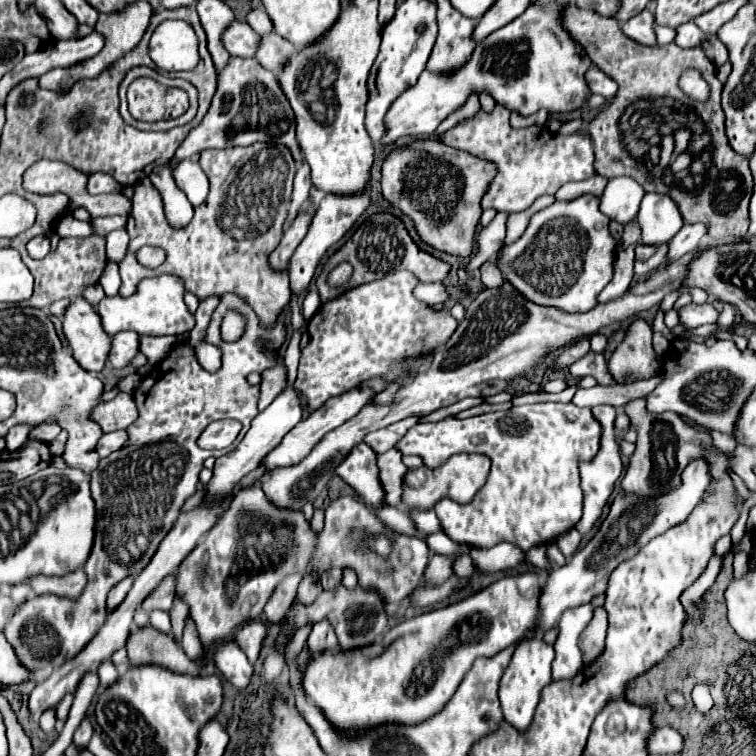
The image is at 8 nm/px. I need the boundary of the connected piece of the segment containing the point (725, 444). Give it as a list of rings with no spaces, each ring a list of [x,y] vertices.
[[[712,430],[710,434],[712,434],[712,438],[714,438],[714,442],[718,444],[718,448],[720,448],[720,450],[724,450],[724,452],[734,450],[736,440],[734,440],[730,434],[724,434],[724,432],[718,432],[718,430]]]

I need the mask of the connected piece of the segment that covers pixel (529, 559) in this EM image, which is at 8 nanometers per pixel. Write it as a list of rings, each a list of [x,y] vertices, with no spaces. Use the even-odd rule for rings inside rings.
[[[539,545],[527,551],[526,560],[524,560],[524,562],[530,563],[534,567],[538,567],[539,569],[548,570],[552,568],[552,565],[546,556],[545,545]]]

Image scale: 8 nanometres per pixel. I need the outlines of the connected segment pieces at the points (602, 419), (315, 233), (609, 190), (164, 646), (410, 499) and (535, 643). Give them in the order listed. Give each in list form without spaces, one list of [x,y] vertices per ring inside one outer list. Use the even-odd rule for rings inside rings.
[[[604,406],[604,408],[596,408],[594,410],[594,416],[596,420],[602,424],[602,440],[600,440],[600,450],[598,454],[590,460],[590,462],[584,461],[579,464],[580,476],[582,476],[582,490],[584,490],[584,514],[582,518],[578,520],[576,528],[578,532],[584,536],[586,532],[590,532],[590,528],[594,526],[594,522],[600,518],[602,514],[602,508],[606,506],[612,490],[614,490],[614,484],[616,480],[620,478],[622,474],[622,460],[620,460],[620,446],[616,442],[616,436],[614,436],[614,420],[616,420],[616,408],[614,406]]]
[[[368,192],[366,194],[356,194],[356,196],[334,196],[334,194],[326,194],[318,206],[318,212],[310,224],[310,230],[306,234],[306,238],[302,240],[302,244],[296,248],[296,252],[290,258],[290,290],[292,294],[302,294],[310,280],[314,278],[316,266],[320,264],[322,256],[328,252],[330,246],[334,246],[336,242],[340,242],[358,222],[358,218],[364,214],[364,210],[368,208]]]
[[[612,178],[608,180],[608,186],[602,194],[600,210],[620,224],[628,224],[636,218],[640,202],[644,198],[644,190],[634,178]]]
[[[140,628],[128,638],[128,658],[132,666],[162,666],[166,670],[178,670],[178,674],[200,674],[200,668],[184,654],[174,642],[172,634],[162,634],[154,628]]]
[[[456,454],[438,468],[420,466],[416,470],[408,470],[402,488],[402,504],[406,506],[406,510],[430,510],[440,498],[452,498],[460,504],[466,504],[486,484],[488,472],[490,458],[482,454]]]
[[[532,636],[532,638],[522,640],[516,646],[508,668],[502,674],[500,688],[498,688],[500,706],[502,706],[502,712],[504,712],[504,720],[508,724],[512,724],[518,732],[522,732],[530,726],[530,722],[534,718],[534,710],[536,710],[538,700],[540,700],[540,692],[546,684],[552,682],[552,672],[550,672],[552,660],[554,660],[554,646],[546,644],[538,636]]]

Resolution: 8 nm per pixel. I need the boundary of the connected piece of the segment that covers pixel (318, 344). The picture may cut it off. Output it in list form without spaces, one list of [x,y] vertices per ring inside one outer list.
[[[400,270],[370,284],[350,288],[320,306],[308,324],[310,342],[302,348],[294,384],[308,412],[318,410],[328,398],[358,388],[370,378],[386,376],[390,366],[402,362],[402,358],[418,358],[418,354],[436,352],[438,346],[446,344],[458,320],[448,310],[436,310],[414,298],[416,286],[418,278]]]

